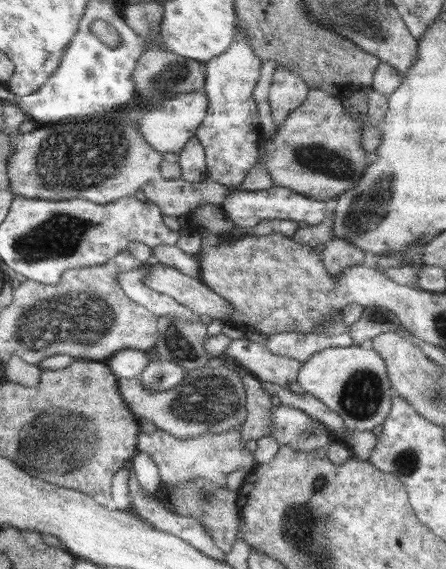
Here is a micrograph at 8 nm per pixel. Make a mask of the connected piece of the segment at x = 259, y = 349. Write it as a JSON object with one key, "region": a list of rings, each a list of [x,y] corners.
{"region":[[[246,337],[231,339],[224,358],[243,366],[262,382],[270,381],[296,395],[305,393],[298,383],[302,362],[297,359],[271,353],[264,345]]]}

